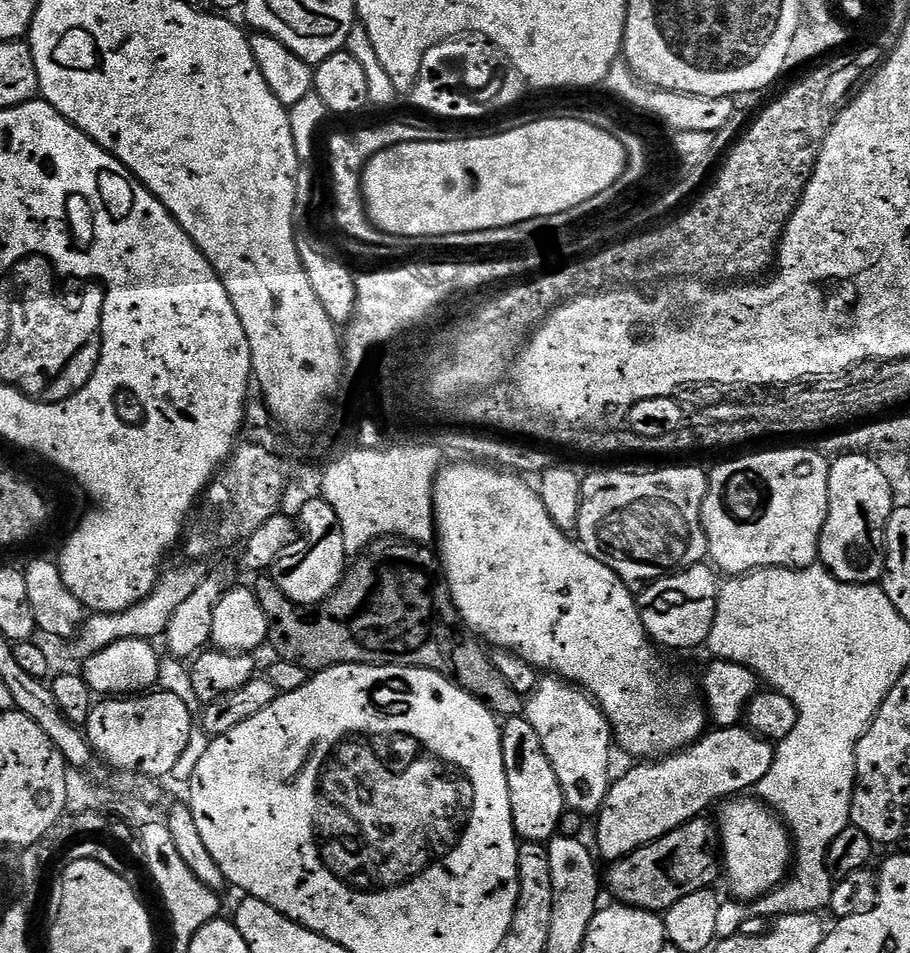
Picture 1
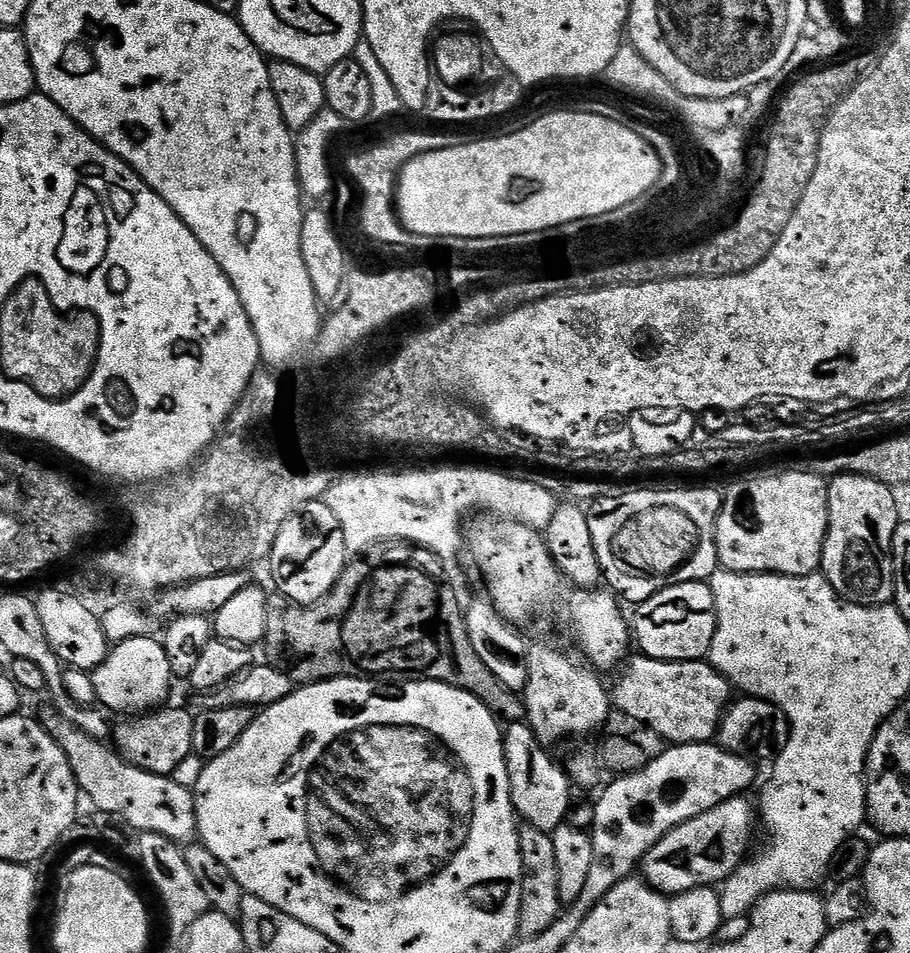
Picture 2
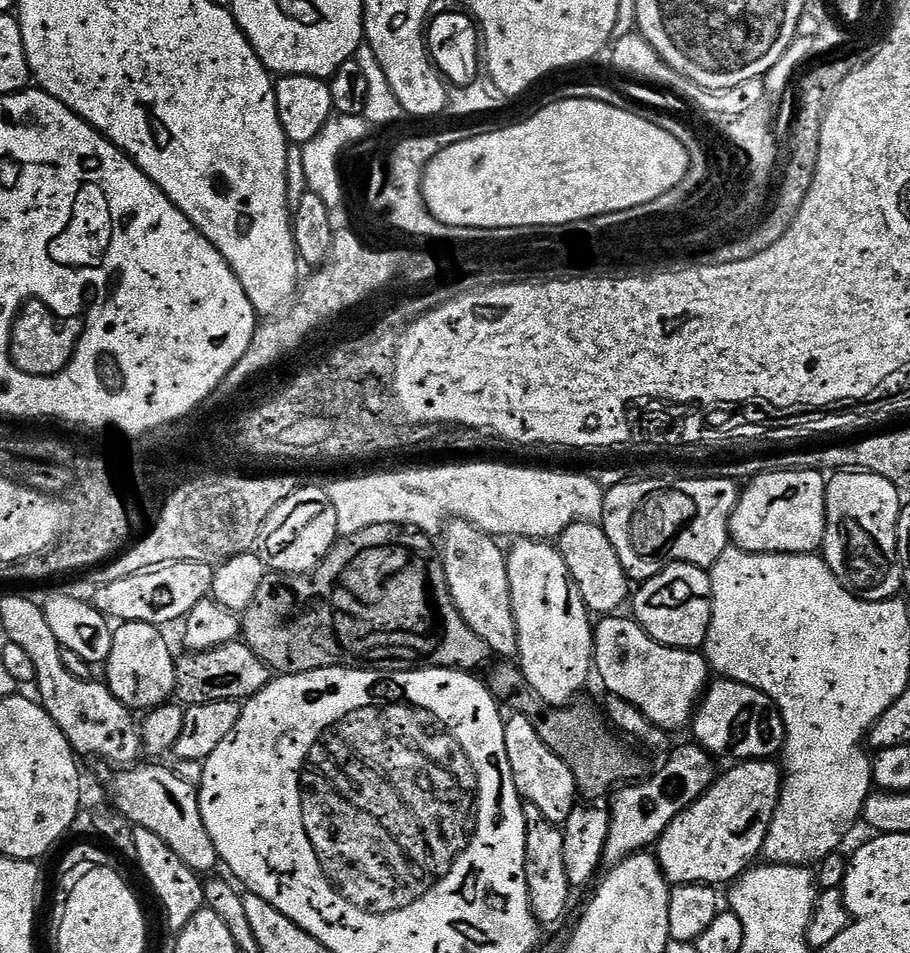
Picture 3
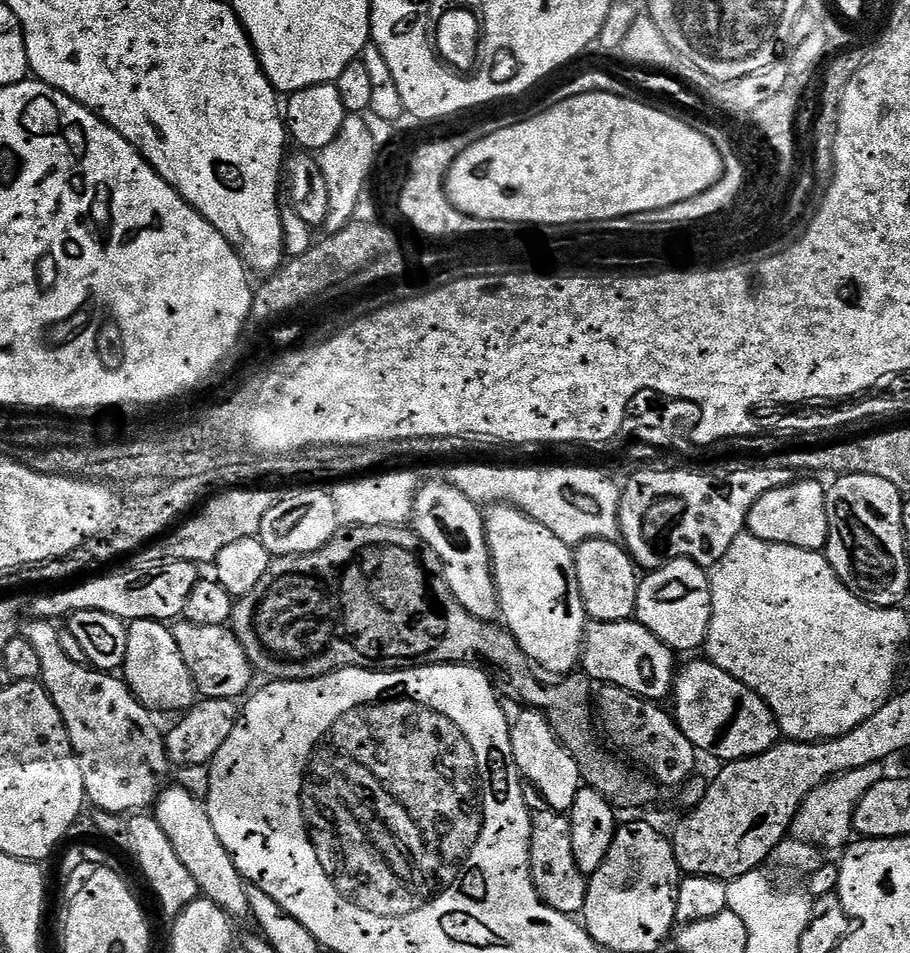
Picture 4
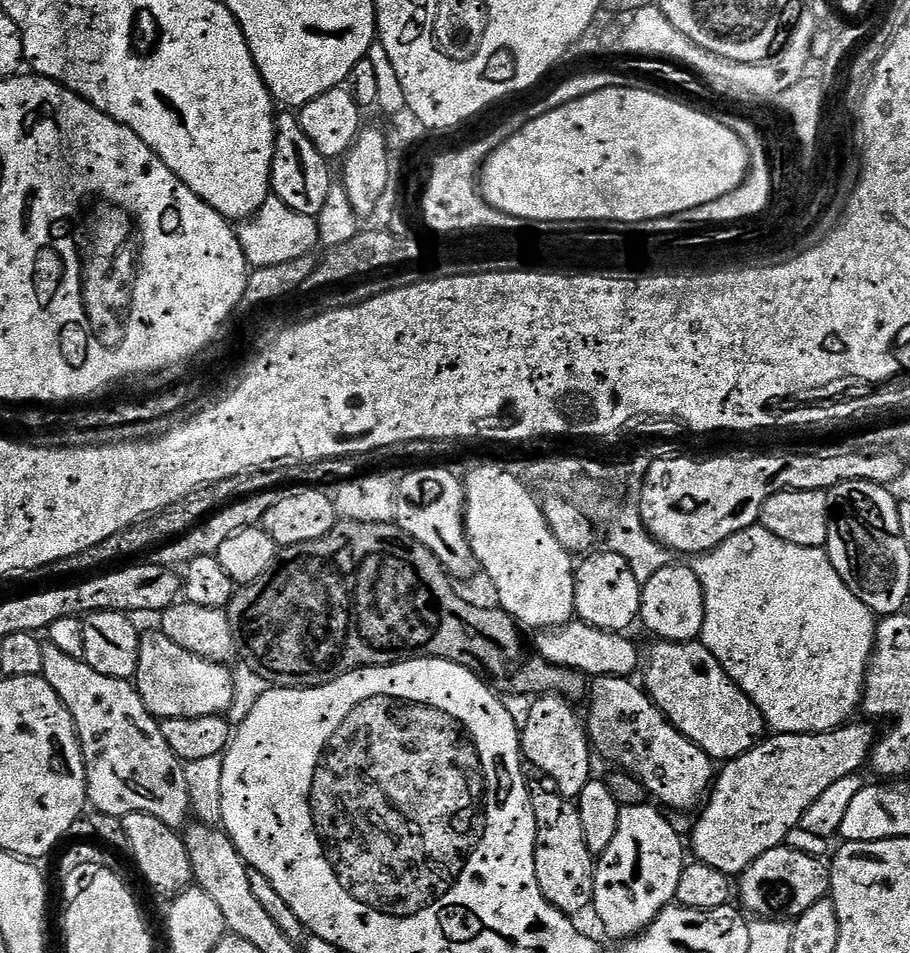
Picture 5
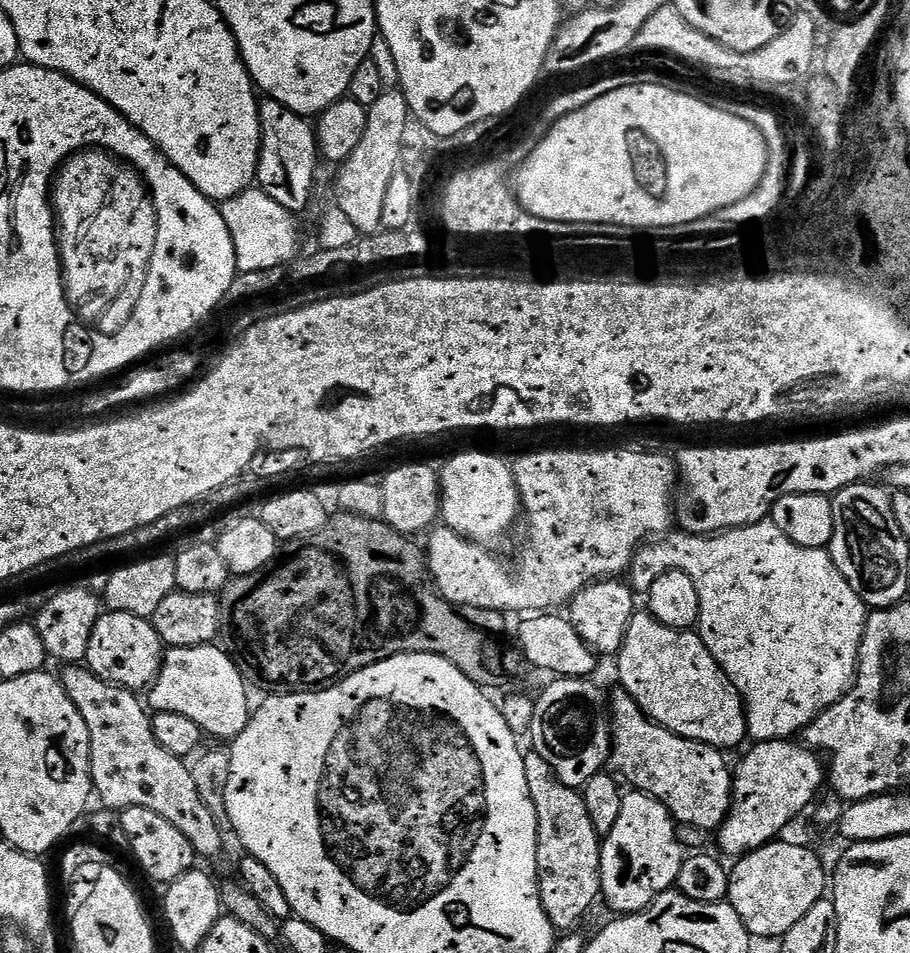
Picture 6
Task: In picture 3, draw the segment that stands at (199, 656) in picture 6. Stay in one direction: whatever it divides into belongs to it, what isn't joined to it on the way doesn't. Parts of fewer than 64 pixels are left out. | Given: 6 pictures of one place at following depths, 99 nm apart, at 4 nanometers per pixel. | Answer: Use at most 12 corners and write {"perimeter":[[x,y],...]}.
{"perimeter":[[121,623],[106,665],[127,708],[176,690],[176,661],[155,624]]}

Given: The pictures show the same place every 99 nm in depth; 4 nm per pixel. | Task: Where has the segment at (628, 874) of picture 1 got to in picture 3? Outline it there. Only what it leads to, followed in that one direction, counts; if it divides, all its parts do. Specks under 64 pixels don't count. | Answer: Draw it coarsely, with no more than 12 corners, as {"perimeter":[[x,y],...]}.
{"perimeter":[[782,768],[721,771],[654,848],[669,885],[753,867]]}

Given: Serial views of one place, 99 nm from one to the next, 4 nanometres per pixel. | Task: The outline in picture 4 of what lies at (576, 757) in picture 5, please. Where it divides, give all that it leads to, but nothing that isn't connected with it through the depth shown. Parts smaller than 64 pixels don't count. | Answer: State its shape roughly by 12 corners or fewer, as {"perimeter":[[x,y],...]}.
{"perimeter":[[545,713],[510,724],[516,769],[554,810],[571,812],[578,762]]}

